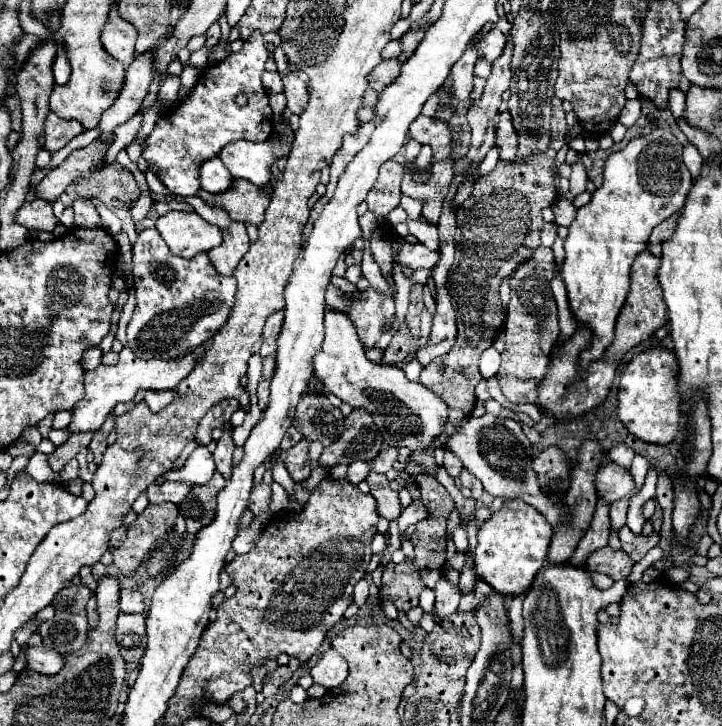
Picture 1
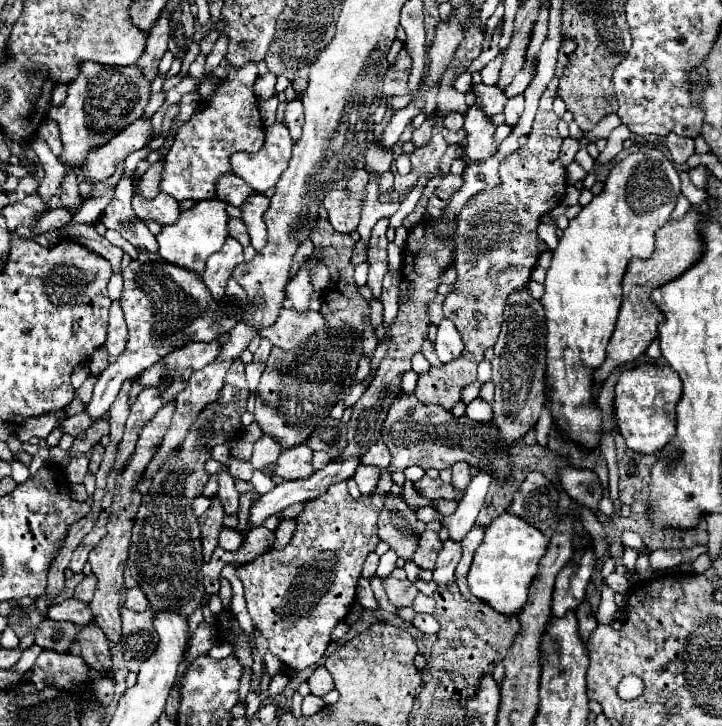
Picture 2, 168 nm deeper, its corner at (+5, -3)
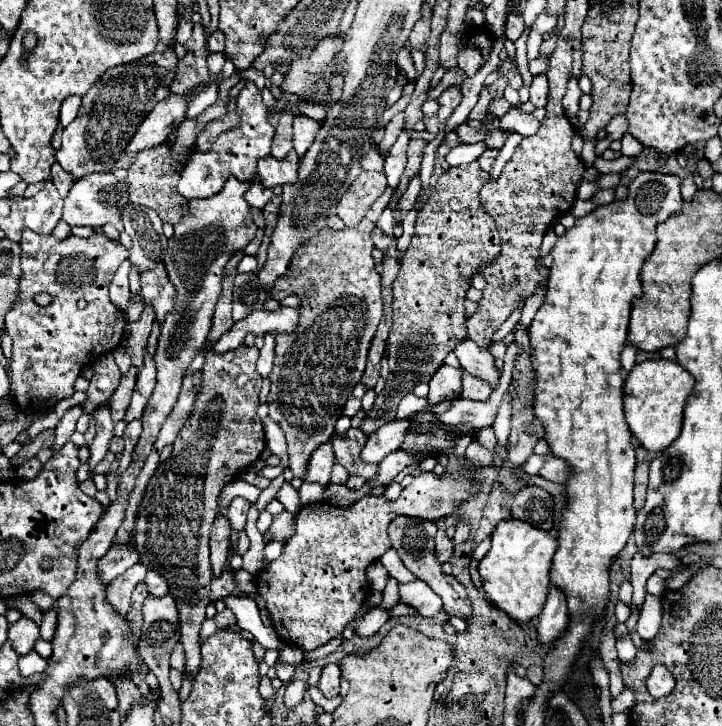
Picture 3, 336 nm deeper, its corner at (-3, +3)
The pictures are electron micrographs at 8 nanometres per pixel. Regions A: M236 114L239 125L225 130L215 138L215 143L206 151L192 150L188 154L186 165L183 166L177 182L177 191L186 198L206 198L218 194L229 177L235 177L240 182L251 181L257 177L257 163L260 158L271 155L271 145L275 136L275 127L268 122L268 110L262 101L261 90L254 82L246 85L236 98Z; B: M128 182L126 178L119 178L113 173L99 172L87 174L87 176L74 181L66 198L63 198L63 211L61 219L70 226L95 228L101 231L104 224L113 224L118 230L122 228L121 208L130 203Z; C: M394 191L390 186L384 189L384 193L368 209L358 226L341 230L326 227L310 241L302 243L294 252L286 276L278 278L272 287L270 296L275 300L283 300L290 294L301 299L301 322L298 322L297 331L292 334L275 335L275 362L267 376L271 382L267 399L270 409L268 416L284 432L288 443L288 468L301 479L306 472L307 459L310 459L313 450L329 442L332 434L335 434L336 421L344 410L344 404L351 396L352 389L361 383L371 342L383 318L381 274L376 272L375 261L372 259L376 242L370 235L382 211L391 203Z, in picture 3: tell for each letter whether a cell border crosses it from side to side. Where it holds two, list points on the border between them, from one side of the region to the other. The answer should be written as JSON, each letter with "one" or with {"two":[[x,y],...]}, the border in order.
{"A":"one","B":"one","C":"one"}

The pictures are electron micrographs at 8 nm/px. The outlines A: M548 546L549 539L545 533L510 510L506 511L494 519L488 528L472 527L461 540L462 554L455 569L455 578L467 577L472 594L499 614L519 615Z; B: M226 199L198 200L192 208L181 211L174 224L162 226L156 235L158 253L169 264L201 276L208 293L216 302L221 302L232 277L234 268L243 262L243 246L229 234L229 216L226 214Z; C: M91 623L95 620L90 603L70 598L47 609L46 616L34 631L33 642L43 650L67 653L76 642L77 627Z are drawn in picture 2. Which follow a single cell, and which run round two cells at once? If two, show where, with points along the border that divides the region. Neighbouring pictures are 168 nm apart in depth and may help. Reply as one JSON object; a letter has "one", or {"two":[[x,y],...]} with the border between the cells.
{"A":{"two":[[485,528],[481,542],[473,554],[467,576]]},"B":{"two":[[229,237],[224,241],[221,248],[207,259],[201,275]]},"C":{"two":[[46,616],[56,620],[69,620],[76,627]]}}

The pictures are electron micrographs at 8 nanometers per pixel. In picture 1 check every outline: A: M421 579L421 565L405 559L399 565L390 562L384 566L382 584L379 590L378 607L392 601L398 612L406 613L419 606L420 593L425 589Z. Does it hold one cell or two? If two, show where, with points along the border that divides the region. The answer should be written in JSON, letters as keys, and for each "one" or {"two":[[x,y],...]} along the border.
{"A":"one"}

